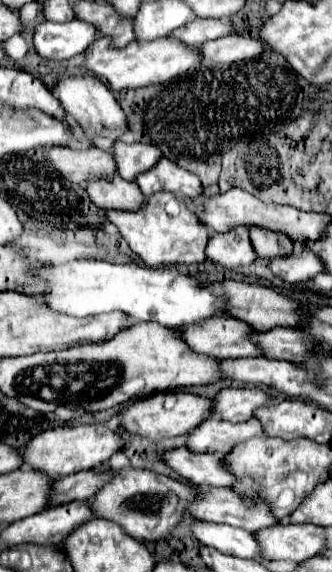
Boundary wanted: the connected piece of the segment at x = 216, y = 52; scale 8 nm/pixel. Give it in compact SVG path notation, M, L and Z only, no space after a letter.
M227 35L219 37L215 41L203 43L199 47L199 53L203 61L215 61L215 63L237 63L237 61L249 61L263 53L263 43L251 37L241 35Z

